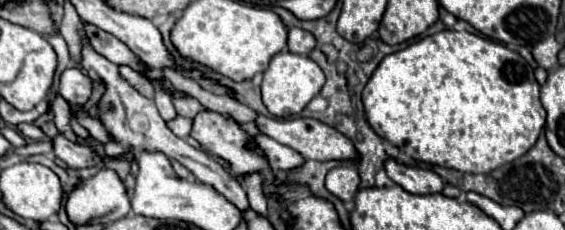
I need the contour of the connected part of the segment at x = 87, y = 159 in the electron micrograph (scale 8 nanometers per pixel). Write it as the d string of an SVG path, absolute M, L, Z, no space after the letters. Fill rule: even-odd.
M60 134L54 138L54 154L72 168L88 168L88 166L102 168L104 166L102 156L92 146L70 142L68 138Z

